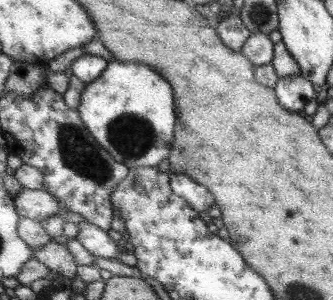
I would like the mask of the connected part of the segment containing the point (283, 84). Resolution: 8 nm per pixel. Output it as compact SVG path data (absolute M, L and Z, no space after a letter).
M301 75L280 78L275 89L281 105L292 112L302 111L316 96L314 84Z

